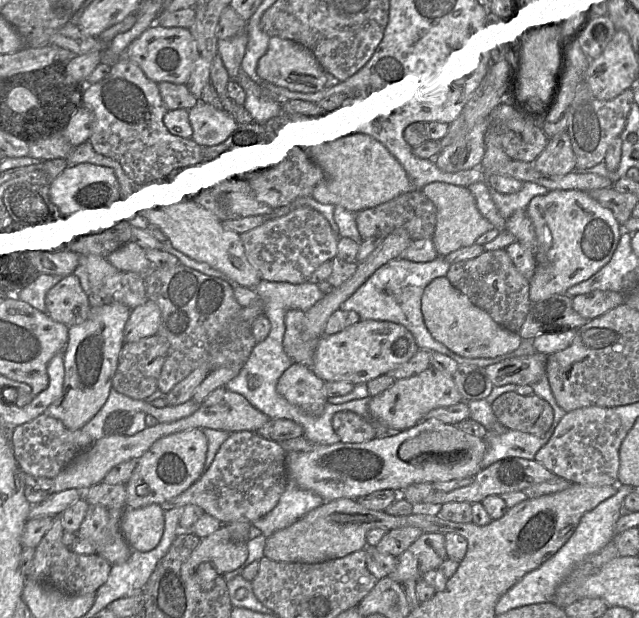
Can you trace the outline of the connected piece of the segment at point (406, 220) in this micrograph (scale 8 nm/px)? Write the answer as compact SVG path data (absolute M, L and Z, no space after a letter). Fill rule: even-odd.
M412 189L377 206L356 212L357 229L363 240L378 234L386 237L397 228L406 229L412 241L432 238L436 222L436 206L420 189Z

